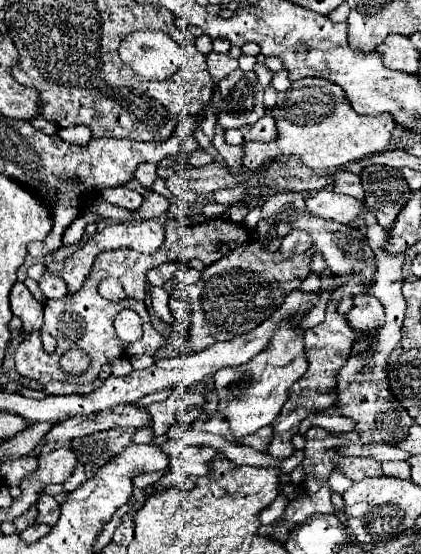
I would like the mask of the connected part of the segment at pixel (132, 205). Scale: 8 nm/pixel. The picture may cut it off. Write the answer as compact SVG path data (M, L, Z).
M120 185L120 187L108 187L102 191L102 197L112 203L112 205L118 205L118 207L126 207L126 209L136 209L142 205L144 197L136 191L136 189L130 189L126 185Z

